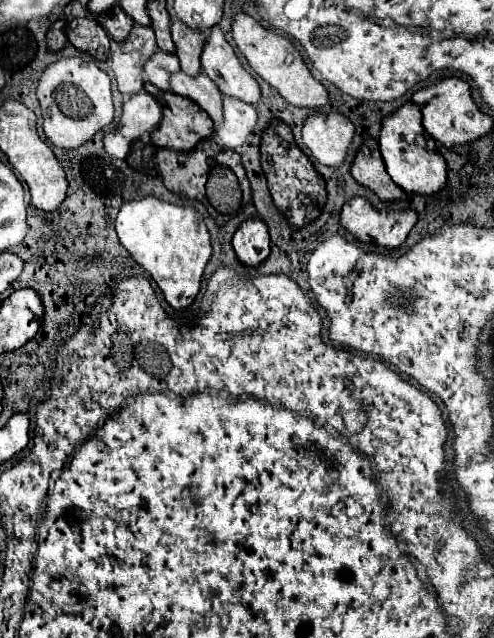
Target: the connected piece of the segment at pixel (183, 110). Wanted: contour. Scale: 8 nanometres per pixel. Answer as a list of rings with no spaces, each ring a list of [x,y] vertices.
[[[150,82],[144,84],[144,88],[156,96],[156,100],[160,102],[162,106],[162,122],[158,124],[158,128],[152,132],[152,142],[160,148],[172,148],[172,150],[180,150],[180,152],[188,152],[192,150],[200,140],[204,138],[210,138],[212,136],[212,130],[214,130],[214,124],[210,120],[210,116],[198,106],[194,104],[190,98],[184,98],[184,96],[178,96],[178,94],[172,94],[172,92],[162,92],[158,88],[154,88]]]

